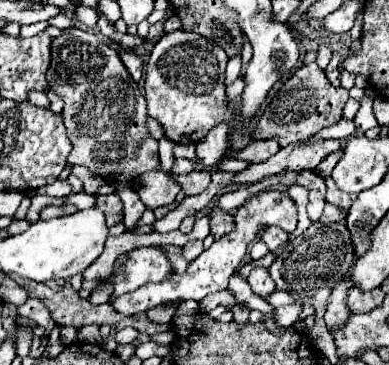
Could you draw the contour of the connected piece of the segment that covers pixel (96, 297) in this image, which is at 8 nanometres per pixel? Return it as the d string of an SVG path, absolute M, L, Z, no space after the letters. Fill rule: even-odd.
M107 283L102 289L95 289L91 292L89 299L93 305L100 305L107 303L113 288L111 283Z

